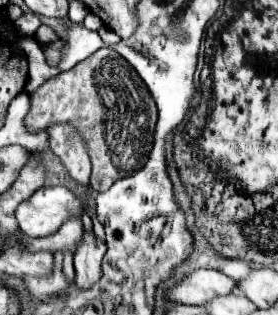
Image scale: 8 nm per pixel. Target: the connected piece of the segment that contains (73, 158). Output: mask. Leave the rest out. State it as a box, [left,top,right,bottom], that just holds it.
[49,124,91,186]

